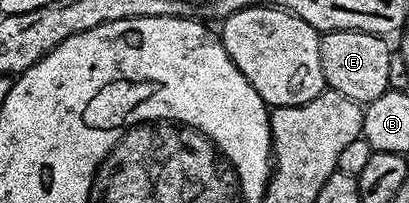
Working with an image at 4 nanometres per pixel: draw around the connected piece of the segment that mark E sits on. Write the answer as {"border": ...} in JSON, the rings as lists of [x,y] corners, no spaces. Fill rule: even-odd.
{"border":[[[327,31],[321,35],[321,64],[323,77],[328,90],[343,93],[343,97],[354,99],[356,103],[367,104],[375,101],[384,91],[390,90],[389,85],[389,57],[391,48],[386,40],[379,35],[363,33],[362,31]]]}

